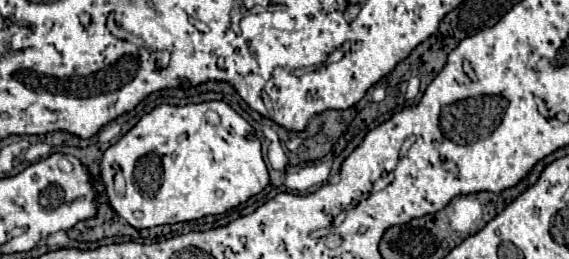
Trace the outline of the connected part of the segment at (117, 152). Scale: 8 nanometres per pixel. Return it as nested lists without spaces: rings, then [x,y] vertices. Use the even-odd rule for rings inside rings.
[[[206,101],[194,105],[156,105],[128,133],[124,133],[114,145],[110,145],[102,157],[102,181],[106,185],[108,201],[114,211],[136,229],[192,221],[206,215],[222,215],[228,209],[244,203],[252,195],[260,193],[268,185],[266,177],[268,169],[262,159],[260,139],[252,137],[252,125],[224,101]],[[208,109],[214,109],[220,115],[218,125],[210,125],[206,121],[204,113]],[[114,163],[122,167],[126,179],[124,197],[118,197],[114,191]]]

